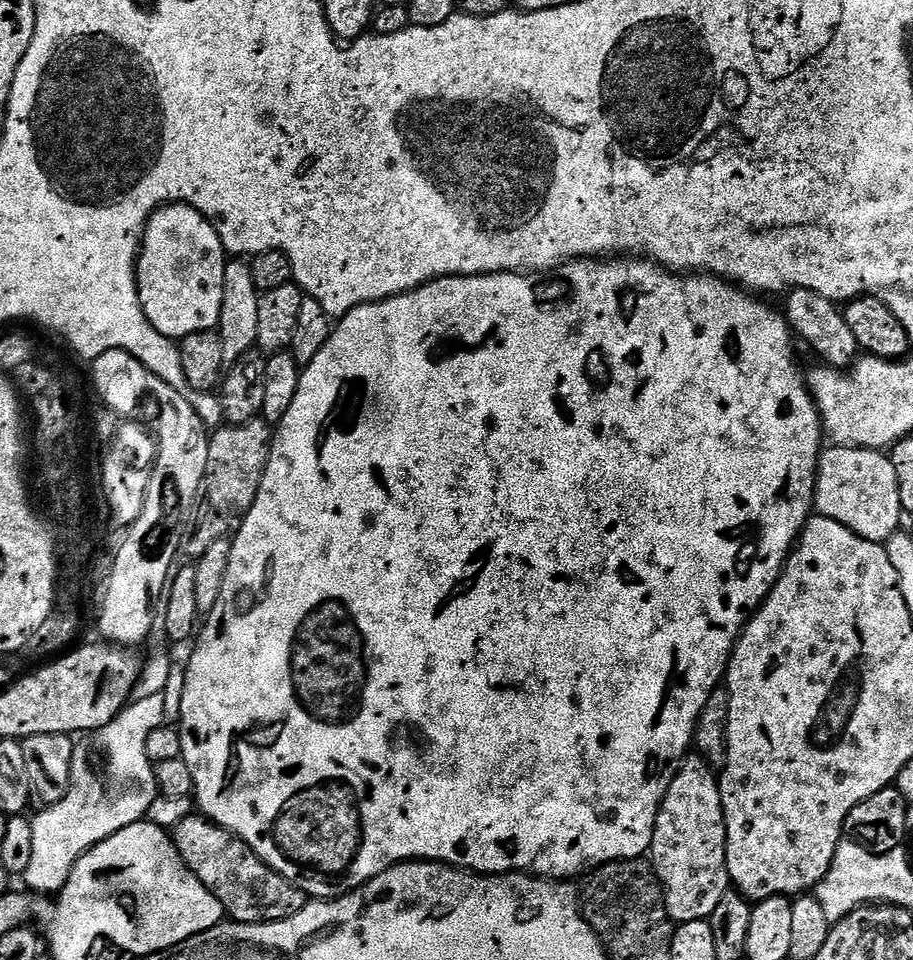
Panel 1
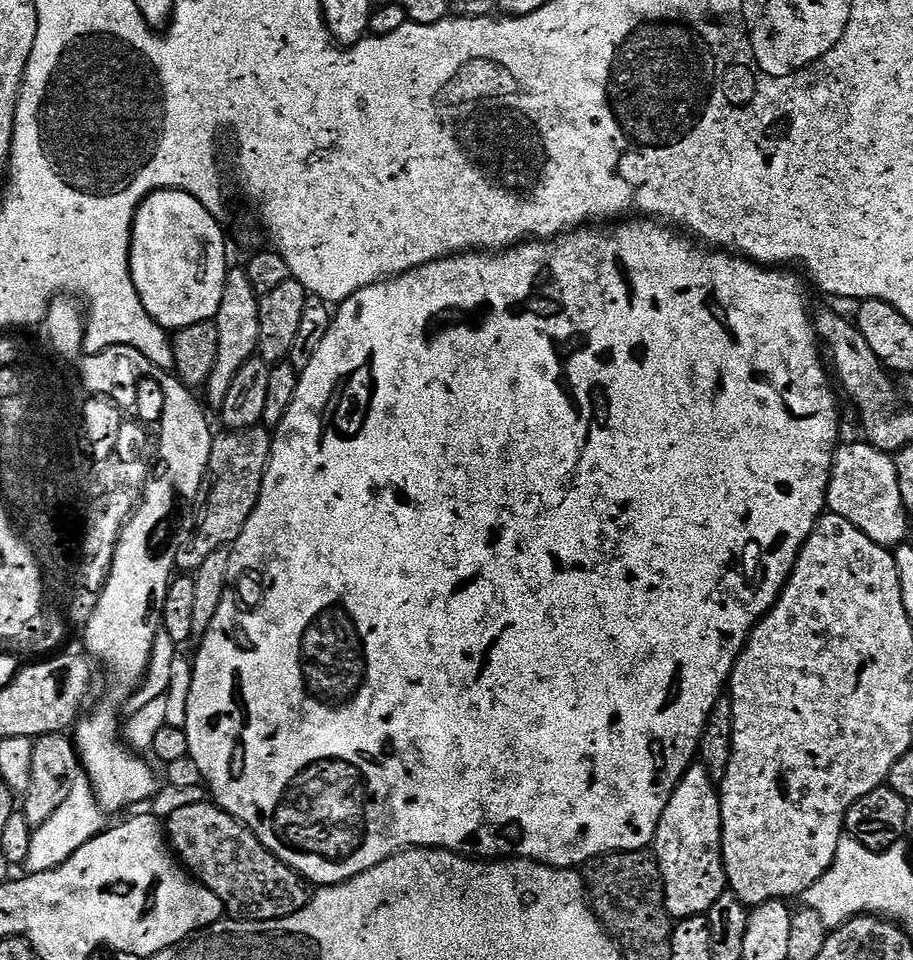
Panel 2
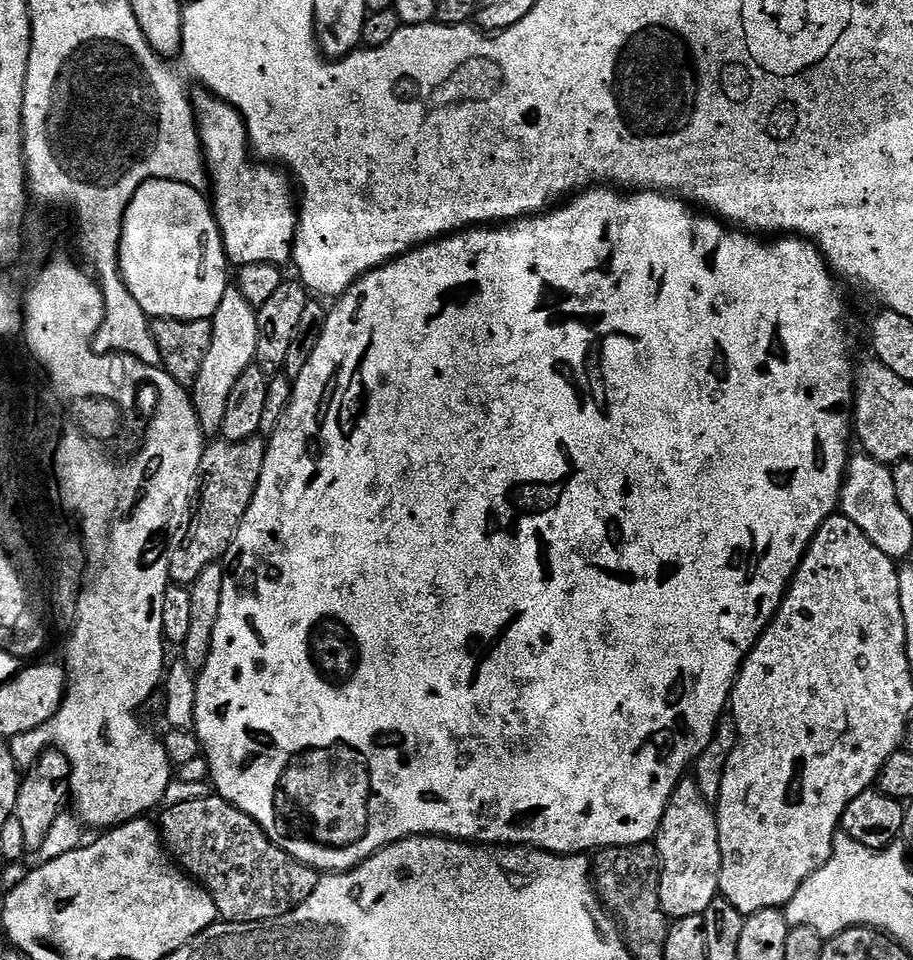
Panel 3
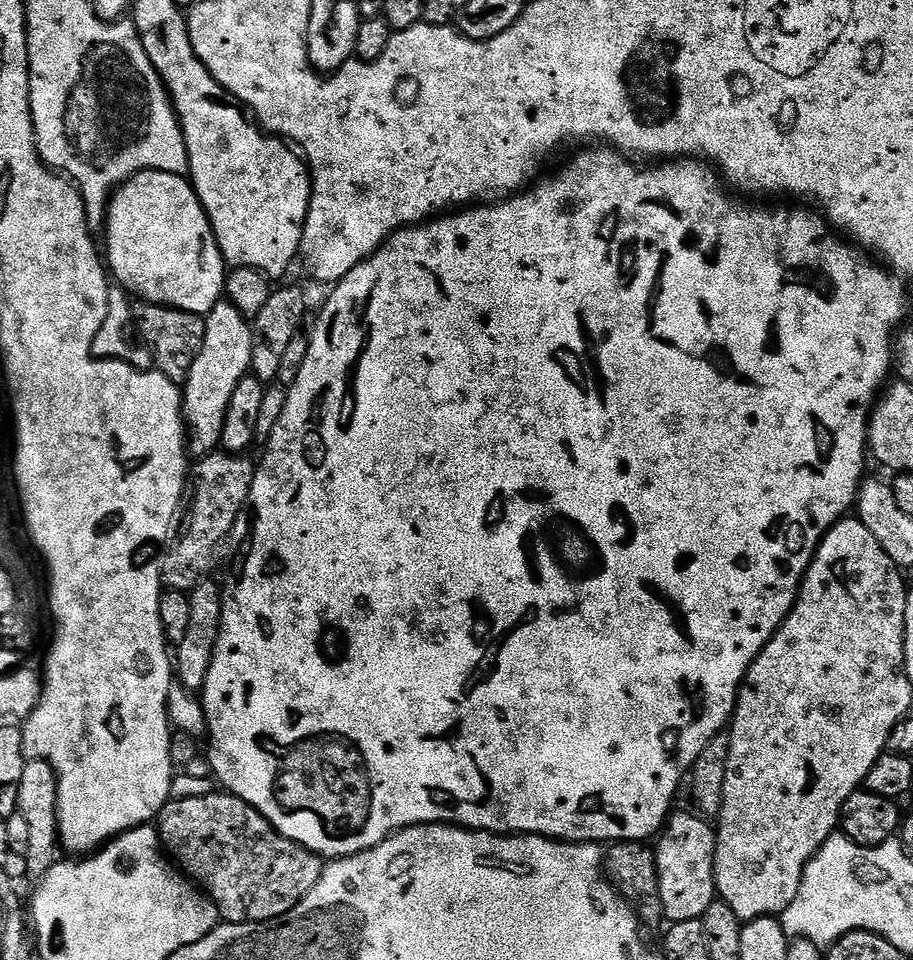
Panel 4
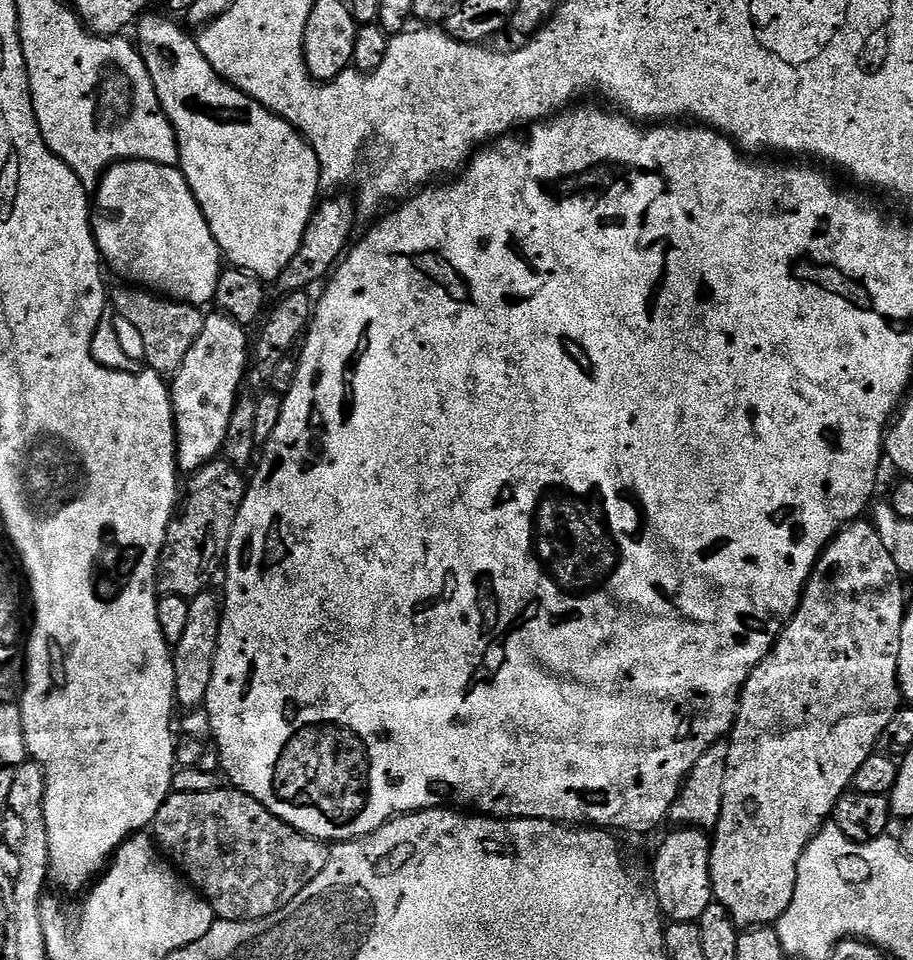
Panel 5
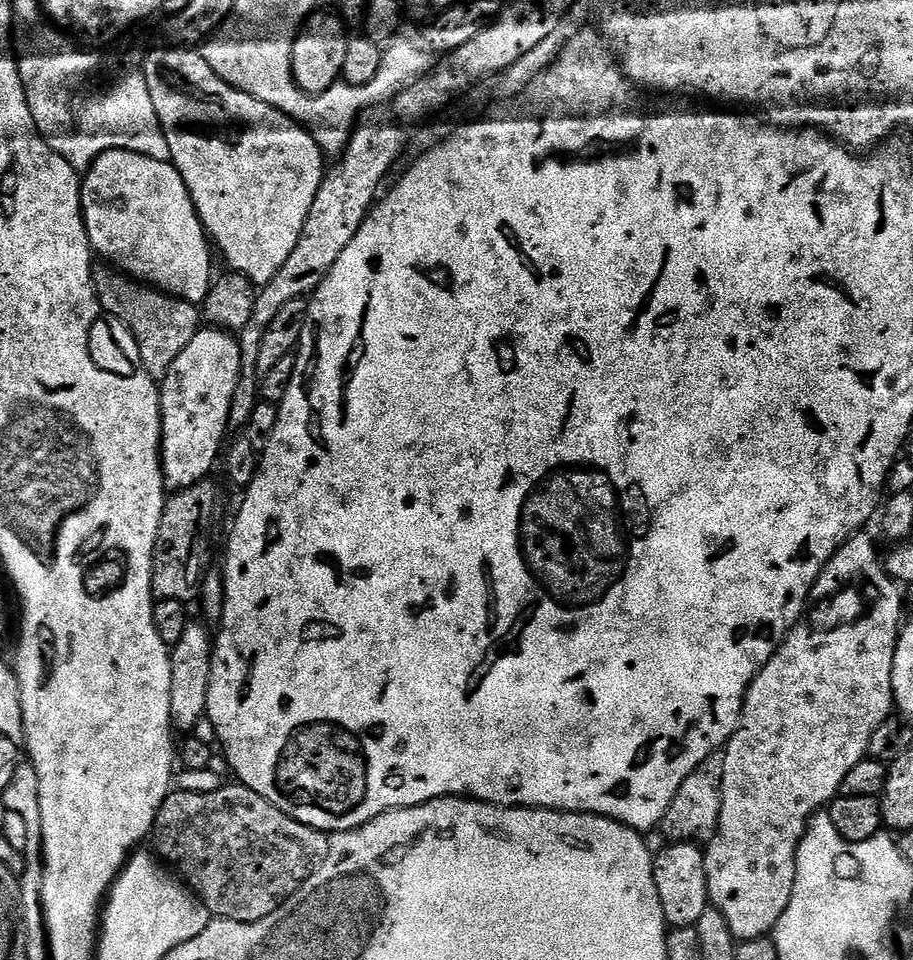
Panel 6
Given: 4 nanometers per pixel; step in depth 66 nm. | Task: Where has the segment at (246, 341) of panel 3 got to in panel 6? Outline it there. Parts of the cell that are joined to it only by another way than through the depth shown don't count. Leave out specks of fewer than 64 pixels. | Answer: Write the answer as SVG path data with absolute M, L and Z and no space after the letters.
M211 326L201 327L196 333L194 339L190 342L190 346L186 346L186 350L182 350L182 354L178 354L178 358L174 358L174 366L170 366L170 370L159 381L160 390L160 465L164 471L164 487L168 490L179 490L181 488L189 488L198 482L209 479L213 475L212 467L217 467L218 461L222 456L222 449L225 447L226 439L224 435L230 432L228 423L228 415L230 414L230 402L234 402L234 390L238 386L238 378L240 377L240 342L233 333L225 332L221 329Z

